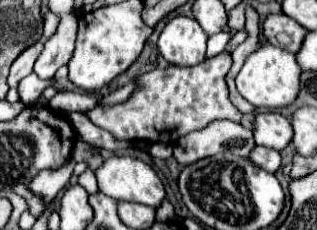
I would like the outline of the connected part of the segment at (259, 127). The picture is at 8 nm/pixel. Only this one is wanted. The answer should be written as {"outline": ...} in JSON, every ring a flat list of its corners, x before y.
{"outline":[[264,112,254,118,254,138,258,146,282,150,292,140,292,126,282,114]]}

